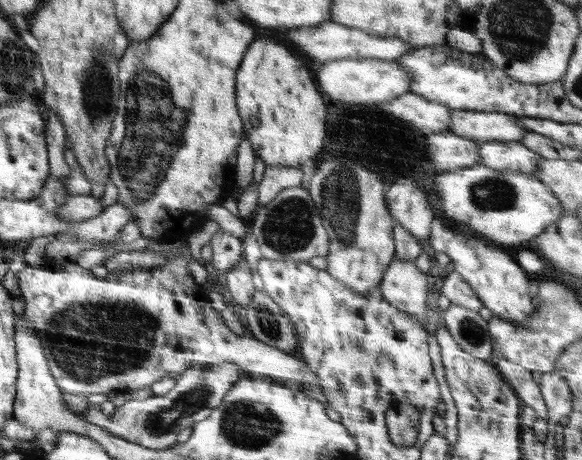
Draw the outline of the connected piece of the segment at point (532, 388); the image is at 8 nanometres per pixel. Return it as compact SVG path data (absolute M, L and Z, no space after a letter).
M500 359L499 362L496 363L495 369L515 390L520 401L529 405L529 407L537 412L537 417L548 417L547 406L540 392L540 384L535 382L531 371L507 359Z

